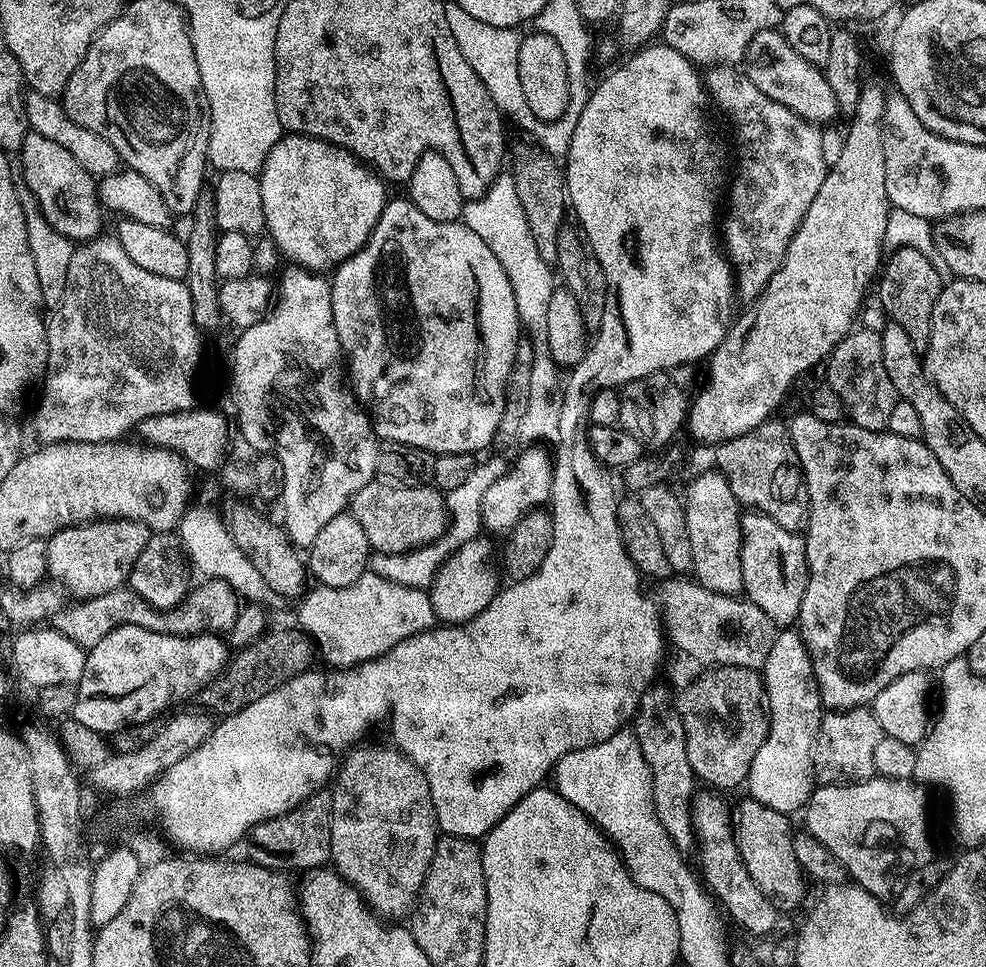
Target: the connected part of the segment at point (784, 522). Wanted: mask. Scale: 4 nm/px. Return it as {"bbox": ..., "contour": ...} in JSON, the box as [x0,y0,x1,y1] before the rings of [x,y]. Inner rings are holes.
{"bbox":[715,418,808,533],"contour":[[[773,418],[733,440],[715,445],[715,467],[730,482],[737,504],[774,518],[778,526],[799,533],[808,519],[808,491],[798,454],[788,437],[787,423]]]}

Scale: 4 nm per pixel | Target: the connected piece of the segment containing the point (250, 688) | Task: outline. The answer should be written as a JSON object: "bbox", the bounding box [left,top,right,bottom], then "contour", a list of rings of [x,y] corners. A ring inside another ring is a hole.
{"bbox":[198,630,314,717],"contour":[[[300,630],[296,632],[265,631],[264,635],[255,640],[247,648],[241,648],[228,661],[228,667],[216,677],[212,683],[201,688],[198,693],[201,709],[207,710],[213,717],[232,716],[238,710],[250,706],[250,702],[258,702],[262,694],[270,694],[278,686],[294,678],[299,672],[309,671],[314,650]]]}

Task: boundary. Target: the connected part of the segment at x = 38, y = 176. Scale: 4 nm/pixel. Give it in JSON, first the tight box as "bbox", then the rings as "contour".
{"bbox":[18,130,102,242],"contour":[[[30,130],[26,134],[26,142],[22,142],[18,159],[20,159],[20,168],[24,171],[21,173],[26,186],[34,194],[46,222],[50,222],[50,226],[58,234],[62,234],[73,242],[91,242],[101,235],[100,212],[102,213],[102,205],[98,195],[97,177],[82,170],[82,166],[78,166],[78,161],[74,158],[74,154],[70,154],[70,150],[58,146],[58,142],[52,141],[51,138],[46,138],[44,135]]]}

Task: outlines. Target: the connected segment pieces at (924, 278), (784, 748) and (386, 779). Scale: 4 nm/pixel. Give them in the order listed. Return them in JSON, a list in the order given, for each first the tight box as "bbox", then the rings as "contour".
[{"bbox":[878,248,942,350],"contour":[[[892,248],[890,254],[892,257],[883,261],[882,271],[878,276],[880,304],[889,316],[887,319],[906,330],[906,334],[910,334],[910,342],[914,342],[918,350],[923,350],[928,346],[934,302],[938,302],[938,294],[942,287],[940,274],[918,250]]]},{"bbox":[747,631,822,814],"contour":[[[777,631],[762,675],[768,710],[768,733],[758,754],[754,754],[754,762],[750,762],[747,795],[762,802],[762,806],[770,806],[770,810],[785,814],[799,813],[812,797],[812,751],[822,715],[814,666],[799,631]]]},{"bbox":[330,744,438,917],"contour":[[[380,744],[358,747],[360,746],[353,747],[343,757],[330,788],[332,794],[330,864],[340,873],[343,880],[355,884],[360,895],[377,913],[385,917],[407,917],[416,907],[416,901],[420,899],[424,879],[436,853],[438,829],[434,802],[430,798],[430,786],[420,767],[399,748],[395,746],[383,748]]]}]

